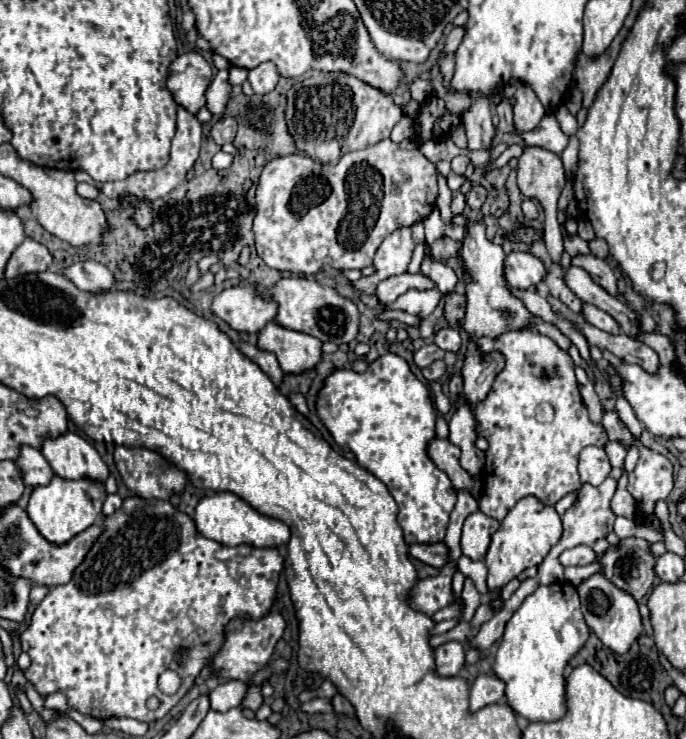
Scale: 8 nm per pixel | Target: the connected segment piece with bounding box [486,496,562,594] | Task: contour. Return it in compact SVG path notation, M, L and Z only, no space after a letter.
M524 496L524 500L520 500L502 520L500 528L492 536L492 544L486 554L488 588L492 590L492 594L496 594L504 584L516 578L524 568L536 566L560 540L560 536L562 536L562 524L554 506L540 504L536 496Z

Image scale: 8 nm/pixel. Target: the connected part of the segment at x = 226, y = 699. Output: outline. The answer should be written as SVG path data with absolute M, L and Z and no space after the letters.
M228 680L210 692L210 706L218 712L226 712L230 708L236 708L242 704L246 690L248 690L246 682Z

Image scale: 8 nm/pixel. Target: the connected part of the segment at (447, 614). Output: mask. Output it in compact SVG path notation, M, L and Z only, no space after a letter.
M456 602L456 604L446 606L444 610L438 610L438 612L432 616L432 620L434 620L434 622L442 622L442 620L460 618L460 612L462 612L462 604L460 604L460 602Z

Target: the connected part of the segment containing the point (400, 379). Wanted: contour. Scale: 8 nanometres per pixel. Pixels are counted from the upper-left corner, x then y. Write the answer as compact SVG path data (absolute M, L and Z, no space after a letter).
M384 354L368 364L366 372L358 374L354 370L336 368L324 380L322 390L316 398L316 412L336 444L344 450L356 454L358 464L380 478L390 494L394 496L396 504L400 506L398 524L404 532L406 544L434 544L444 540L450 510L454 508L454 488L450 478L436 468L436 464L428 456L428 444L436 438L436 412L430 398L430 390L422 384L410 370L408 362L398 354Z

